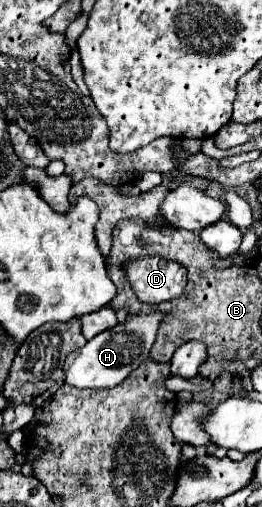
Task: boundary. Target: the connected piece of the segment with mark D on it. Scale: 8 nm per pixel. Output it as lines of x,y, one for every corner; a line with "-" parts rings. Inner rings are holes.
139,256
127,260
123,270
137,298
149,304
179,298
187,284
185,266
161,256

